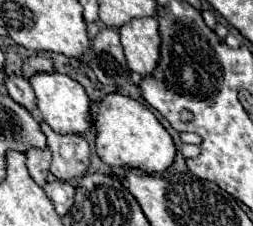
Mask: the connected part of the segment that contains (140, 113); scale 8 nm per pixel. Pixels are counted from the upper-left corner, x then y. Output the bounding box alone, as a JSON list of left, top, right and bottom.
[95,93,177,175]

